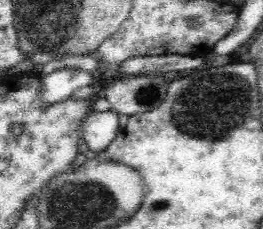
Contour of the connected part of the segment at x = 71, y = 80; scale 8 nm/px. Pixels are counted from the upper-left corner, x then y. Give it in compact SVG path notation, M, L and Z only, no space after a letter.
M65 67L65 69L53 69L49 75L40 78L40 100L43 103L57 103L71 96L71 93L79 87L87 87L94 80L94 73L83 69Z

